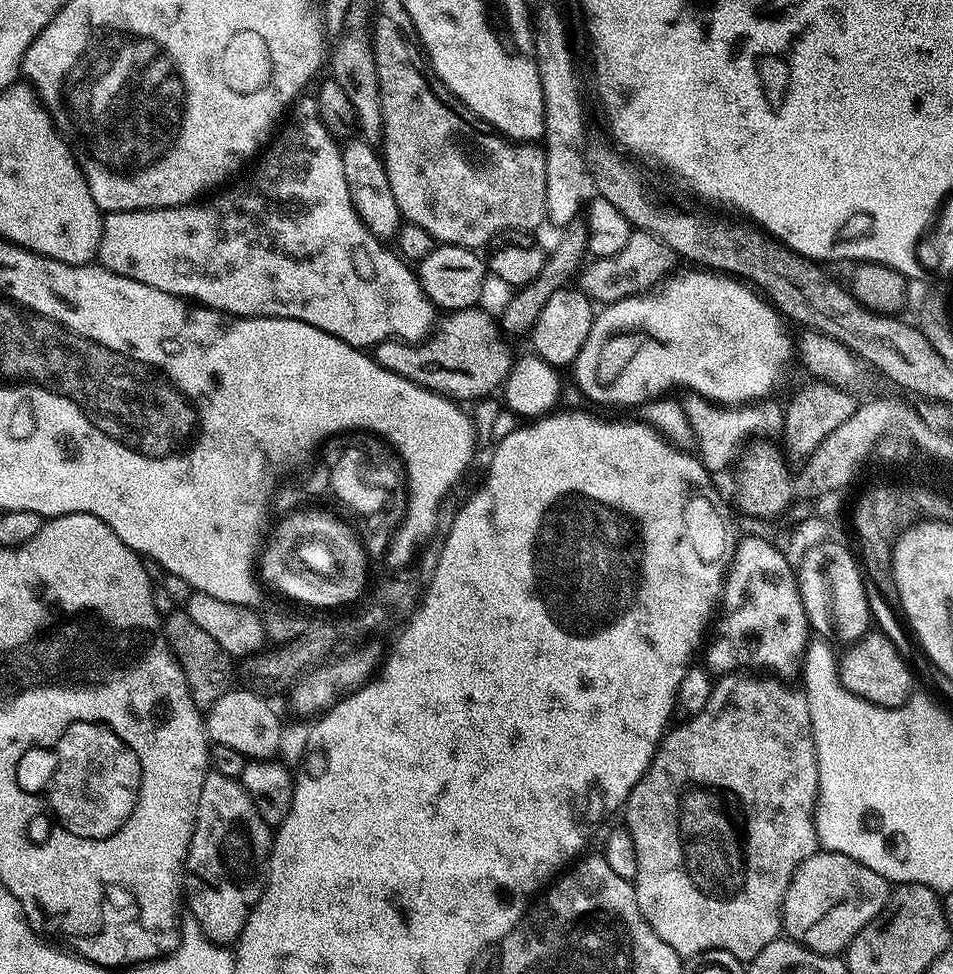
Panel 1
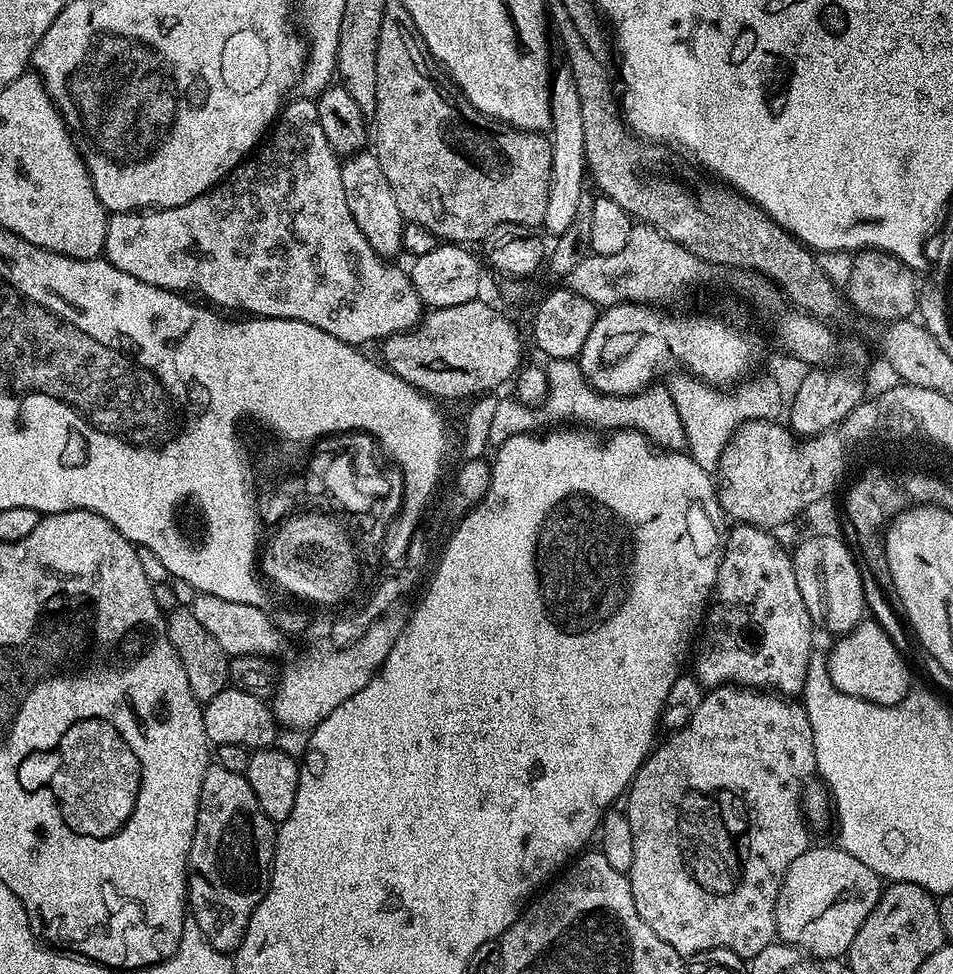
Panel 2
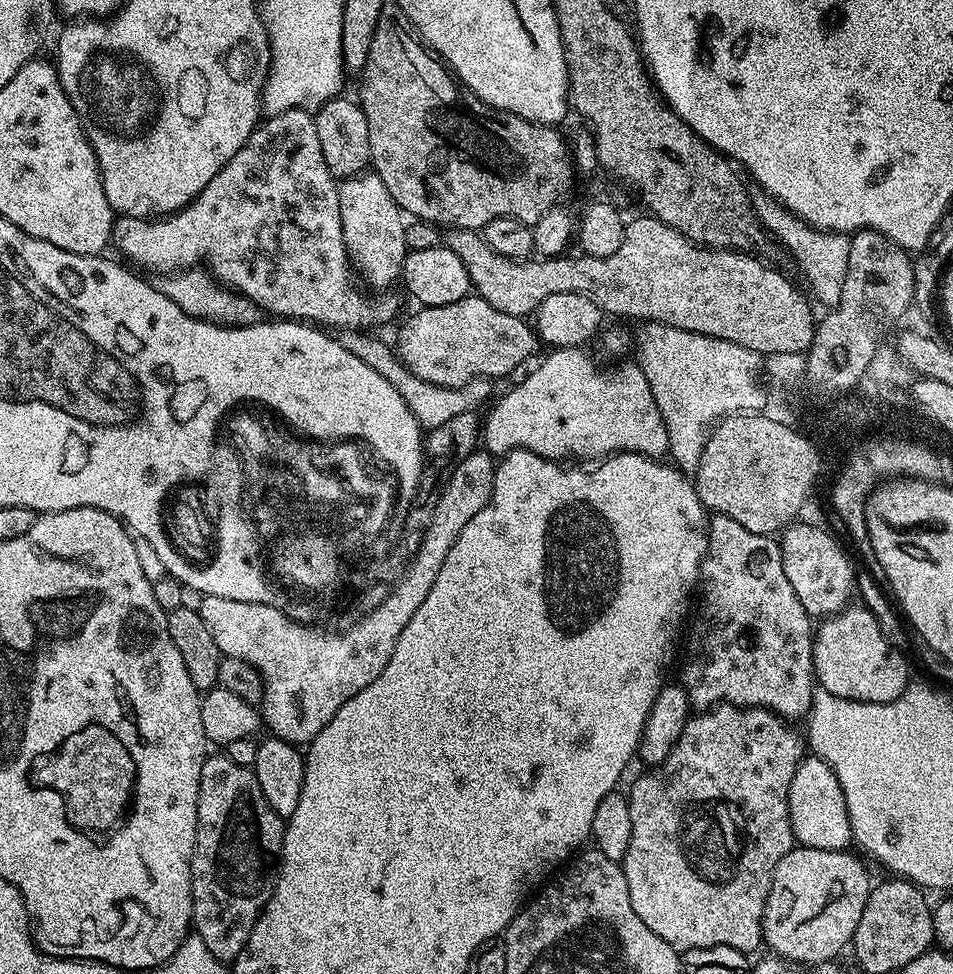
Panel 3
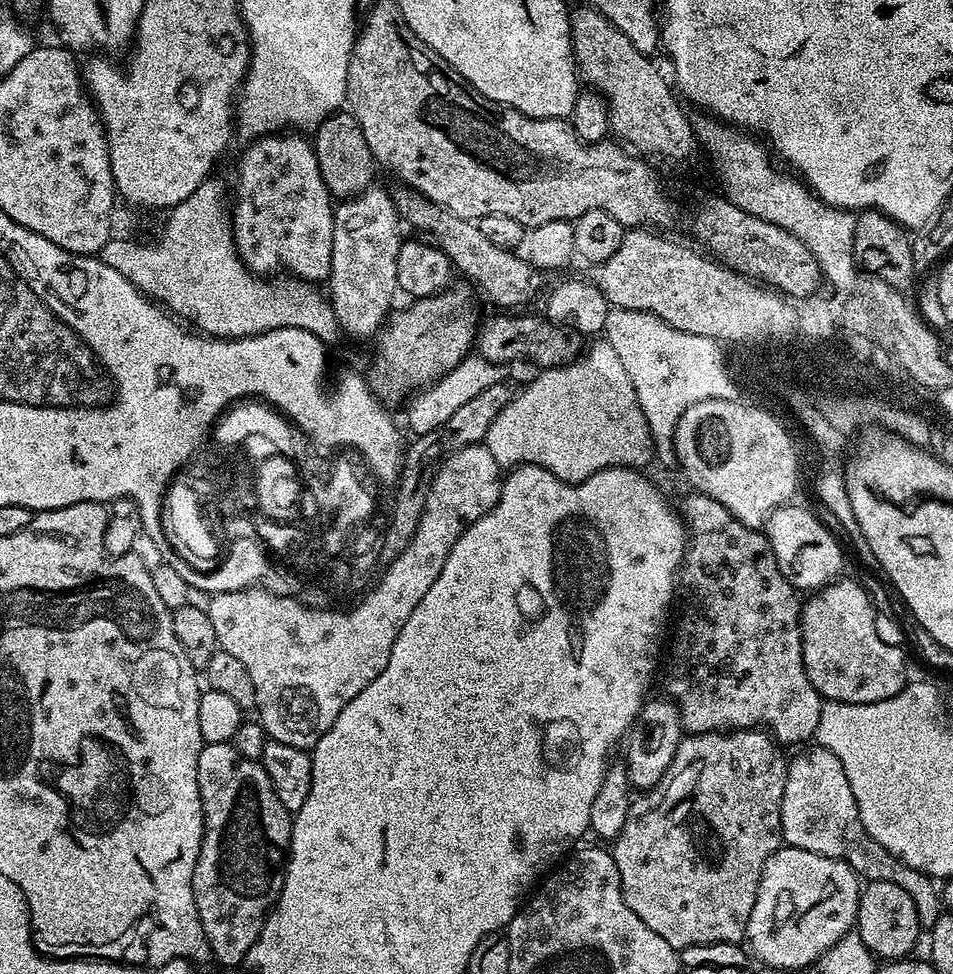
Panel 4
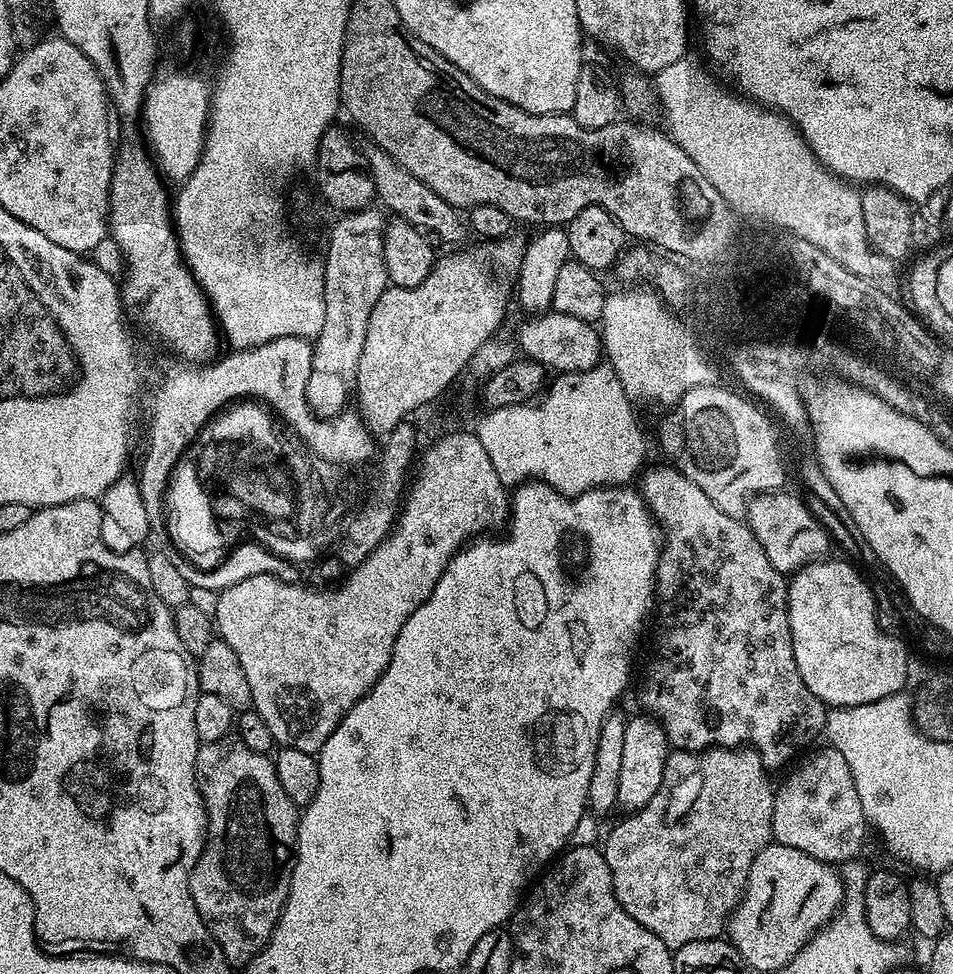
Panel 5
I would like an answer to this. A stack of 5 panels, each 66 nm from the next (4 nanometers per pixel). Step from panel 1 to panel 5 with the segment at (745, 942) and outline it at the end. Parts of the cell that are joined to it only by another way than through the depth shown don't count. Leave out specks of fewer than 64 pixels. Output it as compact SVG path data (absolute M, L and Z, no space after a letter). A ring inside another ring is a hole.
M747 746L706 748L703 752L676 750L669 755L666 762L662 786L658 786L658 794L654 794L654 798L650 798L650 802L646 802L646 806L625 815L623 817L625 820L618 821L609 832L607 829L602 840L602 851L606 858L606 866L610 866L610 874L614 882L614 894L618 898L622 910L626 910L626 914L630 914L630 918L634 918L634 922L638 922L642 926L646 926L646 930L658 934L658 938L662 938L662 942L668 948L675 950L686 946L686 942L714 940L725 935L728 920L732 917L732 911L738 907L740 899L744 896L744 887L748 881L750 866L754 862L754 858L758 858L760 851L766 845L773 843L774 840L771 818L774 817L776 793L774 783L772 784L772 780L768 776L771 776L769 769L764 767L762 758L758 755L756 749Z

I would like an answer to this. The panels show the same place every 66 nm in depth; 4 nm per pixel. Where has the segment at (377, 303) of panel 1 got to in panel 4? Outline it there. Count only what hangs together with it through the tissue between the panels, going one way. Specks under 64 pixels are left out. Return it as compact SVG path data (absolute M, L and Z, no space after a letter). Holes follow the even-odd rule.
M265 134L253 139L251 143L252 145L241 154L240 161L236 164L236 205L233 203L230 208L232 236L236 239L236 252L240 255L240 261L248 267L249 272L261 278L268 278L276 274L281 264L282 267L289 268L292 271L289 273L293 277L309 282L327 281L332 258L332 214L334 211L334 199L331 193L328 192L326 182L322 180L322 174L319 172L318 158L315 156L313 141L304 134Z

